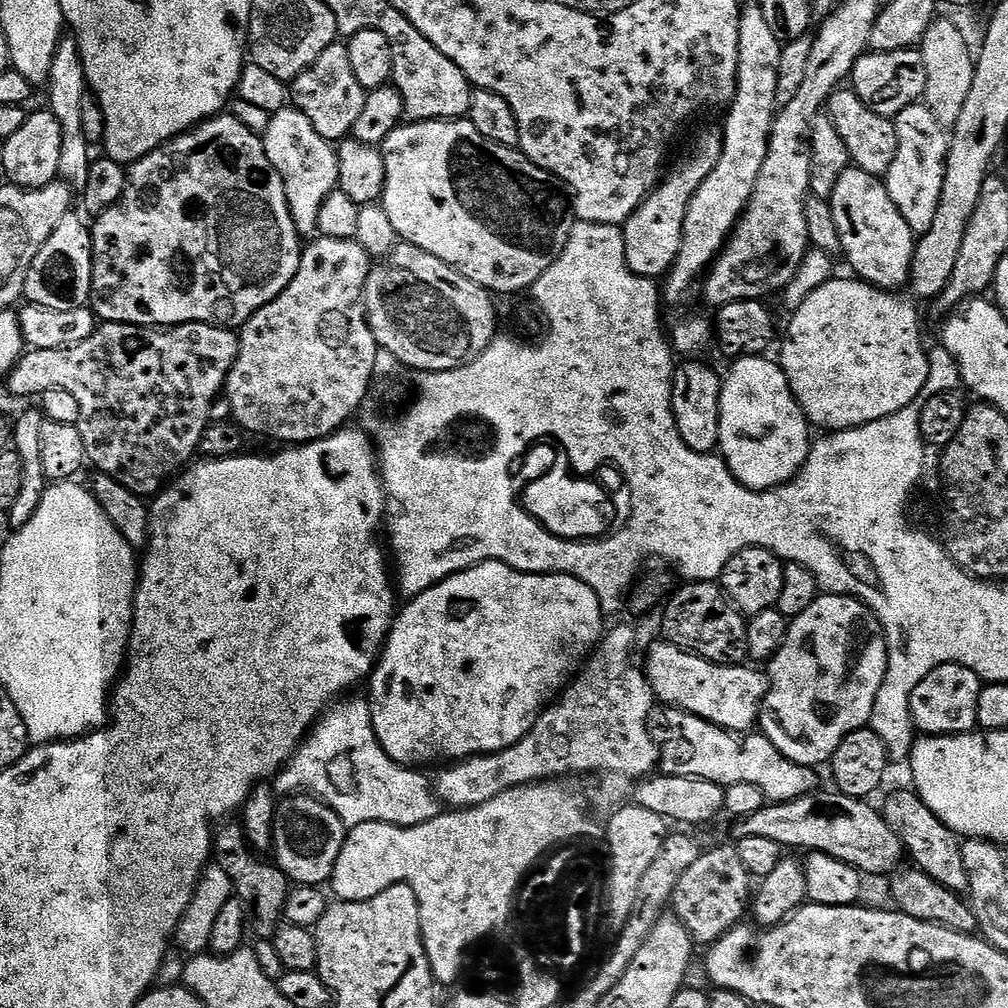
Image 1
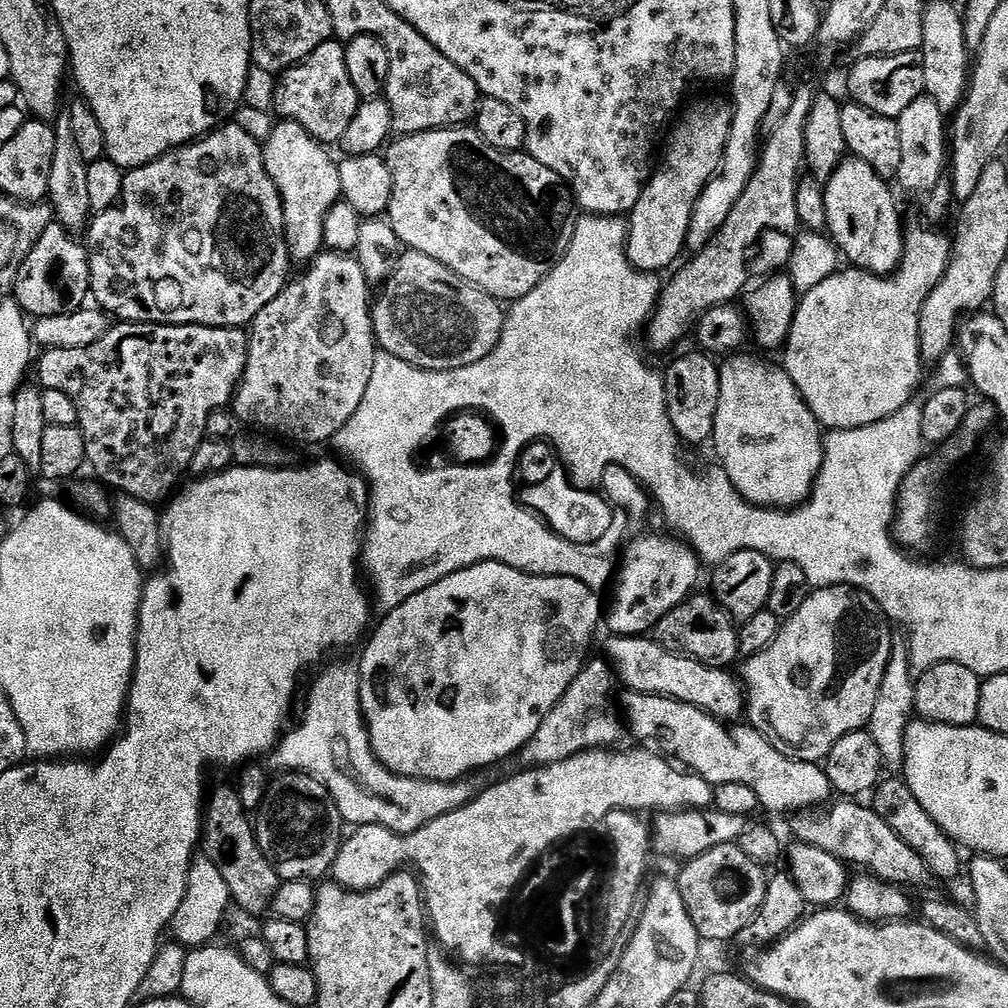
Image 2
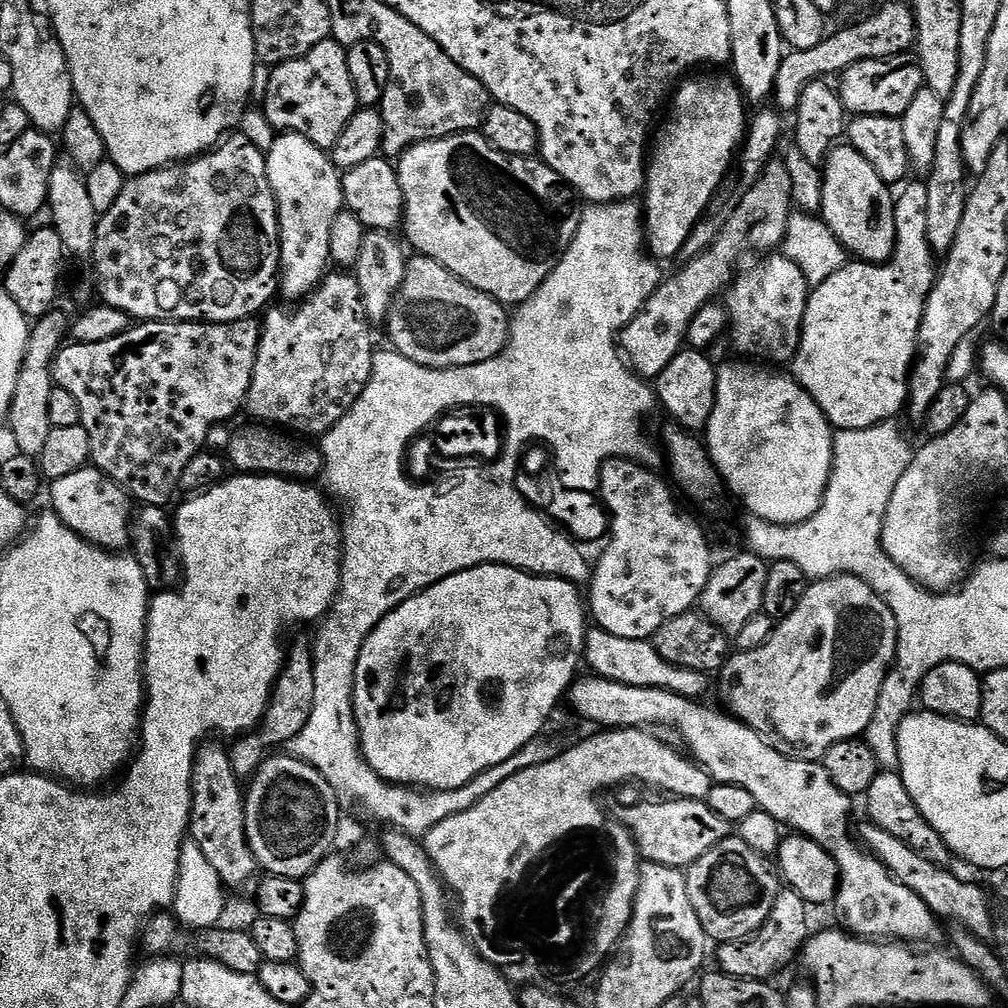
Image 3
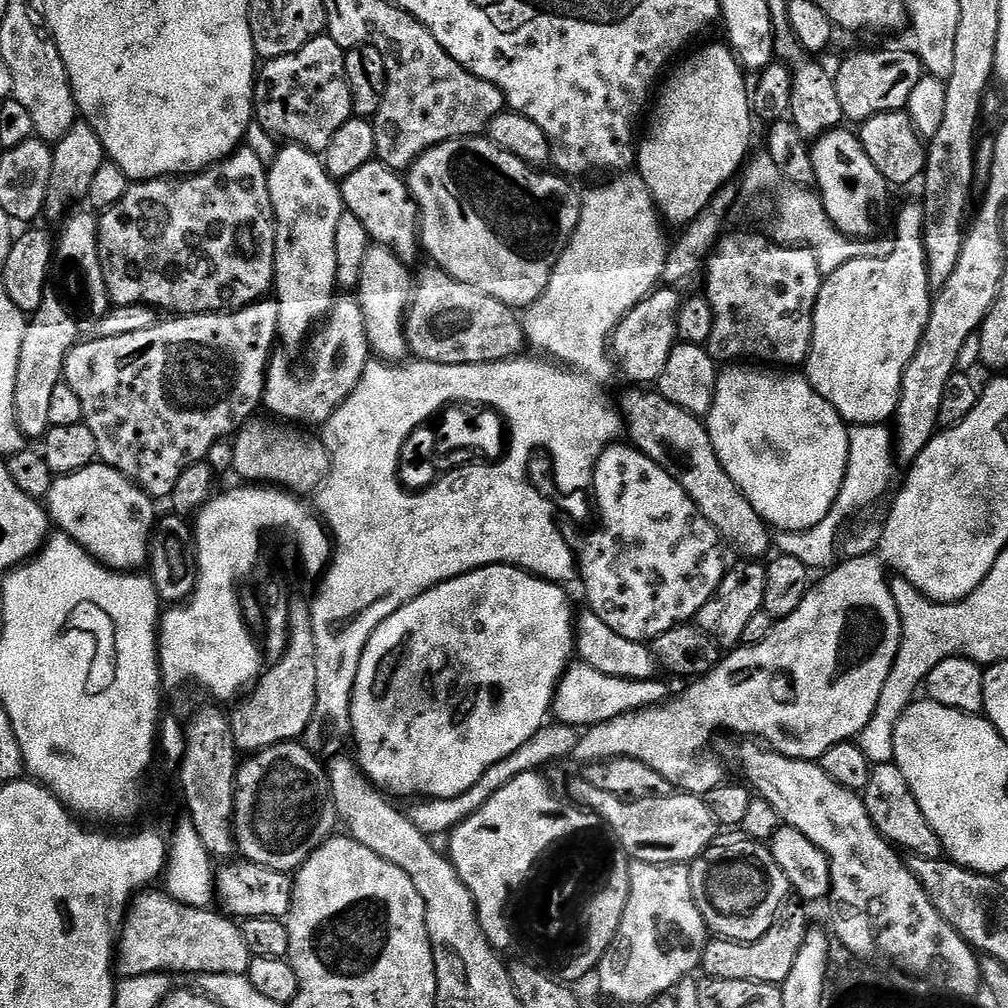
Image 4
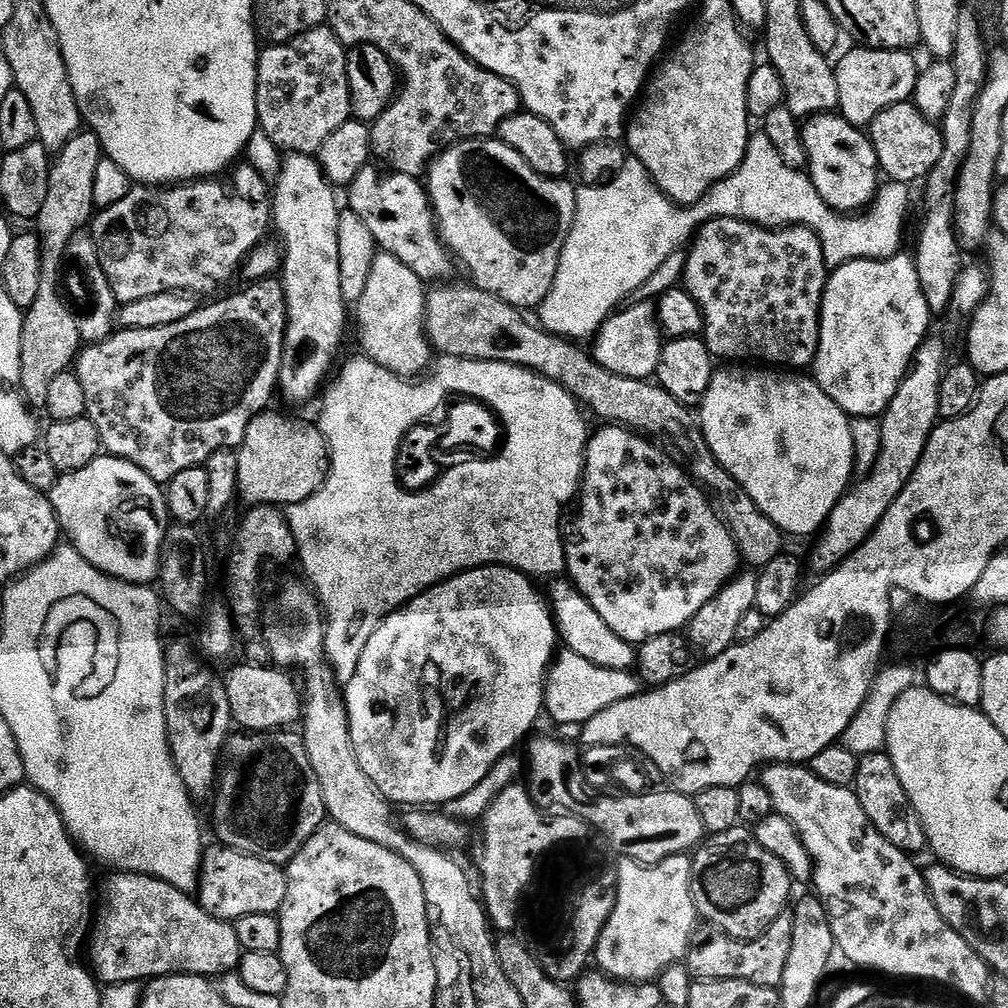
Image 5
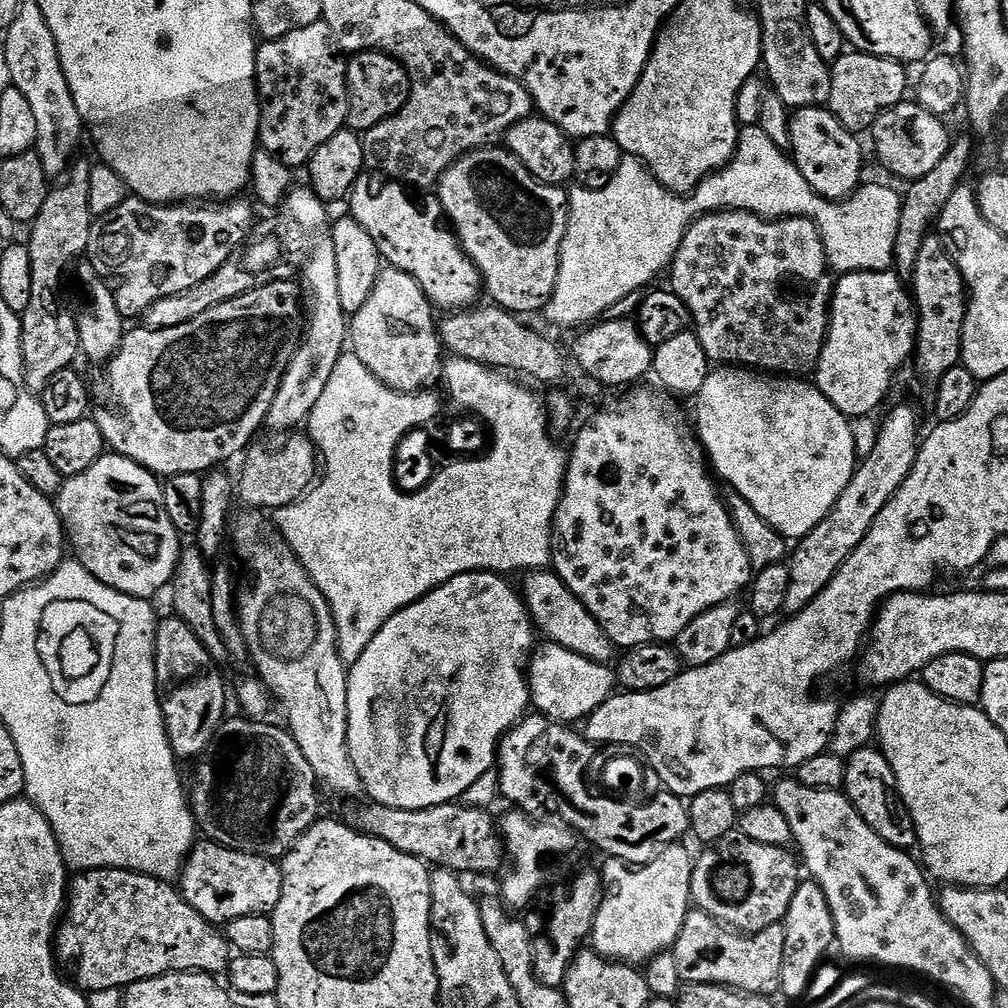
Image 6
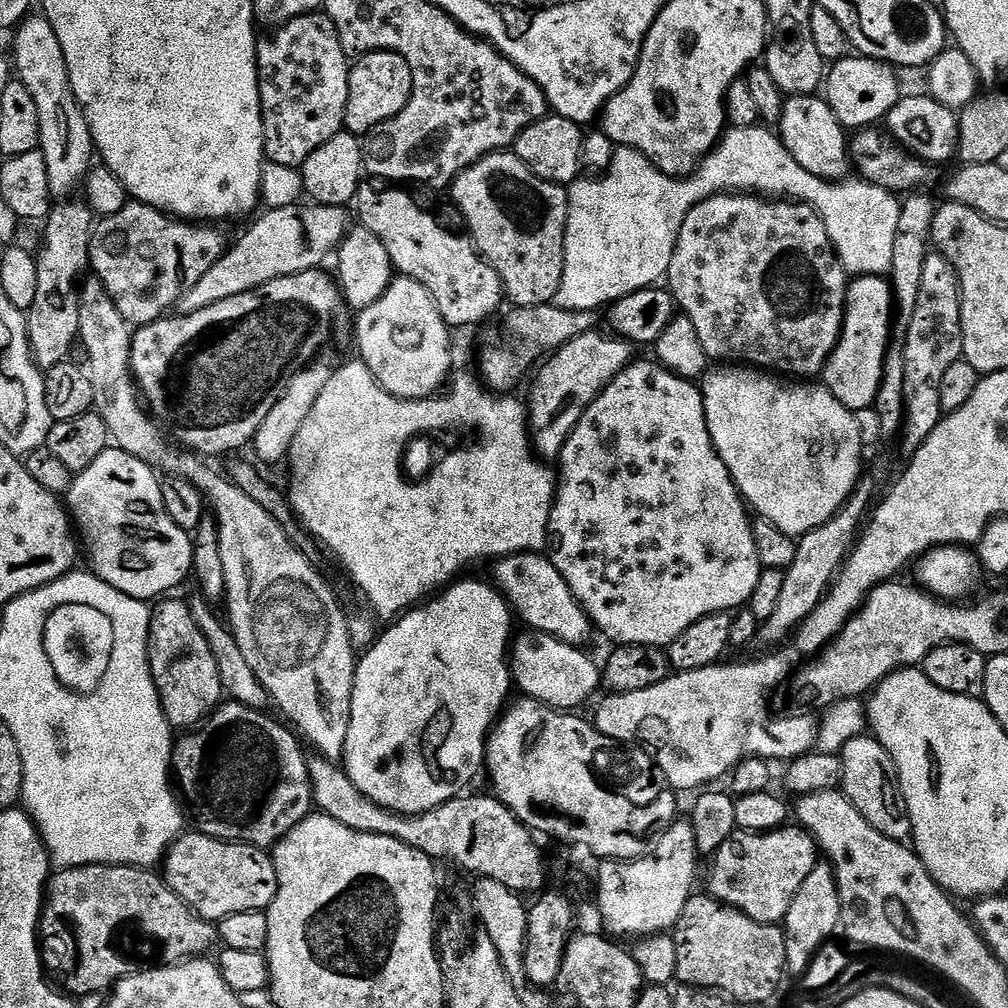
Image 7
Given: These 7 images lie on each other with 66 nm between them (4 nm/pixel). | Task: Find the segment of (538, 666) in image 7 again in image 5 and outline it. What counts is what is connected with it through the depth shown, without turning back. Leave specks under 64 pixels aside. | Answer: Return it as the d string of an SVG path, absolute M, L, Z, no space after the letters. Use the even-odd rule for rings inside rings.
M564 650L553 659L548 669L548 678L544 681L544 712L556 726L561 724L579 724L583 726L594 714L602 714L606 706L622 702L631 696L637 696L642 690L642 681L635 671L619 672L594 666L578 654Z

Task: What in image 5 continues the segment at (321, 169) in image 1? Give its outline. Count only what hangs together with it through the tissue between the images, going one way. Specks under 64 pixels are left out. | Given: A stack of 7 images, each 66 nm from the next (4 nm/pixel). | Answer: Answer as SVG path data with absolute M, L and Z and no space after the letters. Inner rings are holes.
M295 154L289 155L284 161L284 165L280 168L280 173L276 176L274 187L270 192L270 203L272 206L272 219L274 221L274 228L280 231L279 243L282 245L282 283L284 285L284 301L288 307L288 329L284 335L284 353L282 354L282 362L280 363L280 383L278 385L279 395L285 396L292 404L302 404L310 399L316 391L319 393L325 387L326 381L329 379L328 371L332 368L332 363L336 360L336 355L340 352L340 342L344 338L344 323L349 323L350 316L344 313L346 301L342 294L342 276L341 270L338 266L338 218L342 211L342 204L336 201L338 195L337 189L329 184L324 179L324 172L320 169L319 159L312 156L297 156Z

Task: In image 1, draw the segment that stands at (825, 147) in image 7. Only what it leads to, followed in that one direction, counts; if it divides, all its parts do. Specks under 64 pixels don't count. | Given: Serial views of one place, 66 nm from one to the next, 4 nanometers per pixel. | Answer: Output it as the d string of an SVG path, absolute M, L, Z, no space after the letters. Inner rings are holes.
M850 166L838 178L838 186L834 186L834 194L830 201L834 222L838 226L838 238L843 259L848 259L848 264L853 268L855 275L865 284L873 284L876 288L885 290L900 290L909 283L912 270L912 259L916 253L917 237L910 230L906 218L894 206L888 193L887 183L881 177L866 174L866 170Z

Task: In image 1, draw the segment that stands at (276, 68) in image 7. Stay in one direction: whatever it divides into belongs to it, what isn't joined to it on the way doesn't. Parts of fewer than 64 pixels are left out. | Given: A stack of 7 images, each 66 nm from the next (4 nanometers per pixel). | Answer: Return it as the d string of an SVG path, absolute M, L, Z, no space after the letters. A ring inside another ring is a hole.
M344 42L326 46L314 66L310 66L302 74L298 74L298 78L290 81L290 88L291 107L304 114L310 120L310 126L314 126L314 130L318 130L318 134L322 134L322 138L330 142L339 142L351 133L368 97L368 92L358 82L358 78L354 78L348 46Z

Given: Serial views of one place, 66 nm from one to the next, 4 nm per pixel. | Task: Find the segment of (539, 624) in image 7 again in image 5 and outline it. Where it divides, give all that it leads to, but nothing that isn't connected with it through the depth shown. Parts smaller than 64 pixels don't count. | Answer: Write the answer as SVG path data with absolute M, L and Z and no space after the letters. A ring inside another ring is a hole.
M556 578L551 581L552 589L546 592L546 599L552 609L552 617L556 619L556 634L567 651L586 658L586 662L594 662L594 666L602 666L606 670L627 672L635 669L637 649L626 643L602 618L598 618L598 610L586 602L586 598L572 585L567 578Z

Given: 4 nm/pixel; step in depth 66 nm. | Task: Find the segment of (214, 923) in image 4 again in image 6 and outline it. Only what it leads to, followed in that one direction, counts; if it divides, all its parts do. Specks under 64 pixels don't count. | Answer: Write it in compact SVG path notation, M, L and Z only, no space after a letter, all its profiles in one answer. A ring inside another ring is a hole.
M90 868L71 877L66 911L54 936L54 952L63 971L74 978L77 988L88 994L111 988L124 990L134 982L165 976L168 972L224 974L230 959L227 935L202 918L169 881L125 868Z

